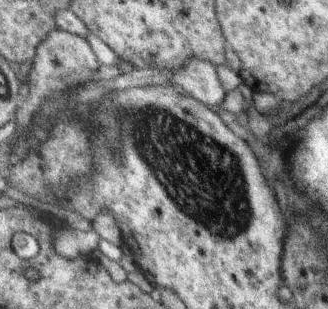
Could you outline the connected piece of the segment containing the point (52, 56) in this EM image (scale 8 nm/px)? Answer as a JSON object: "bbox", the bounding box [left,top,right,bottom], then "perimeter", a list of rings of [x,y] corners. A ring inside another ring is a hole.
{"bbox":[16,28,100,134],"perimeter":[[[54,28],[53,30],[50,30],[48,32],[48,35],[44,36],[44,39],[41,39],[40,45],[37,47],[37,50],[35,51],[35,56],[32,59],[32,67],[29,70],[29,79],[28,81],[30,82],[30,95],[22,101],[22,105],[18,107],[17,109],[17,115],[16,115],[16,121],[17,121],[17,131],[16,134],[19,134],[21,132],[21,128],[28,127],[30,123],[30,119],[32,119],[32,116],[38,109],[40,109],[40,105],[42,105],[42,101],[46,99],[53,91],[56,90],[62,90],[62,89],[70,89],[71,87],[76,87],[76,85],[80,85],[81,83],[86,83],[89,81],[96,81],[96,80],[91,80],[91,73],[96,72],[97,68],[100,66],[99,61],[97,60],[96,56],[94,55],[94,52],[92,52],[92,48],[90,48],[90,44],[88,44],[88,41],[86,38],[78,36],[77,34],[70,33],[69,31],[66,30],[61,30],[60,28]]]}

